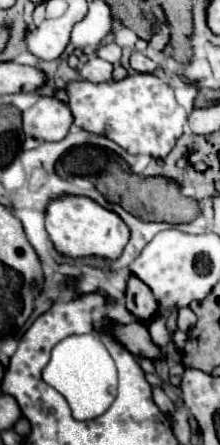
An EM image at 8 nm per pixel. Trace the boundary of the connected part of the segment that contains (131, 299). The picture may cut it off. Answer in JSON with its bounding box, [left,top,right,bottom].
[125,276,159,322]

